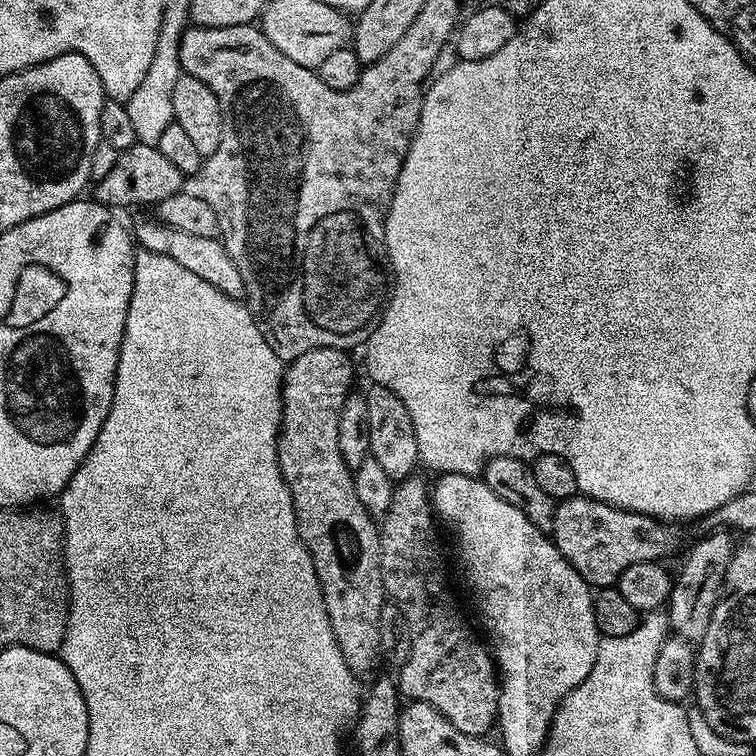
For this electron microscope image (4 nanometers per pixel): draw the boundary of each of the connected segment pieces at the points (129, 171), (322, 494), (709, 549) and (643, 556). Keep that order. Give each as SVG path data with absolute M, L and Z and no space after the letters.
M135 144L115 157L116 165L101 178L97 179L94 199L98 204L106 204L113 210L132 208L135 204L158 206L172 194L178 194L185 187L186 178L156 146Z
M343 348L306 350L306 354L294 358L287 367L285 367L284 389L280 391L280 397L284 405L280 411L280 438L276 442L276 449L278 450L278 462L282 470L282 478L290 490L290 498L292 499L292 505L296 511L298 534L302 538L306 550L312 556L316 577L318 578L320 589L324 595L326 614L330 618L330 630L334 630L334 638L338 642L338 650L342 650L342 658L346 658L346 666L350 666L350 670L354 673L363 674L363 672L368 672L375 666L376 660L379 661L381 659L380 643L382 642L382 638L378 635L378 626L382 619L382 606L386 602L386 593L384 591L384 583L382 582L380 530L377 521L368 513L366 506L362 506L362 501L358 499L358 493L354 491L353 469L348 468L346 462L342 462L342 450L338 450L338 418L342 414L342 408L346 402L346 398L353 395L354 388L352 388L352 379L356 376L355 370L352 369L352 360L348 356L351 355Z
M712 530L704 535L708 536L702 537L688 553L683 553L684 561L680 564L680 573L675 573L672 593L666 605L669 629L675 635L693 642L699 642L706 634L706 626L710 626L714 606L724 590L726 570L730 566L734 547L734 540L728 537L731 535L727 531Z
M583 494L557 503L550 539L556 549L578 570L593 589L610 588L620 583L622 570L634 562L663 561L671 552L679 553L680 532L675 523L655 520L652 516L627 512Z

